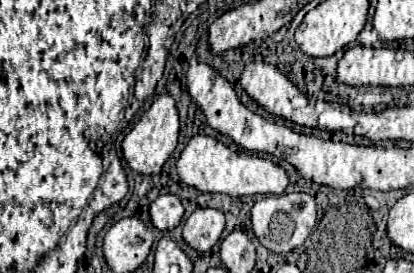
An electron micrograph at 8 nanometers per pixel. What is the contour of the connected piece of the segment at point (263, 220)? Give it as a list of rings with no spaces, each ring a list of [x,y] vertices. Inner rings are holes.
[[[293,192],[293,194],[281,194],[281,196],[265,196],[257,200],[255,206],[251,208],[253,232],[267,250],[277,254],[287,254],[299,248],[305,242],[305,238],[311,234],[317,222],[315,214],[317,214],[317,204],[315,204],[315,198],[309,194]]]

